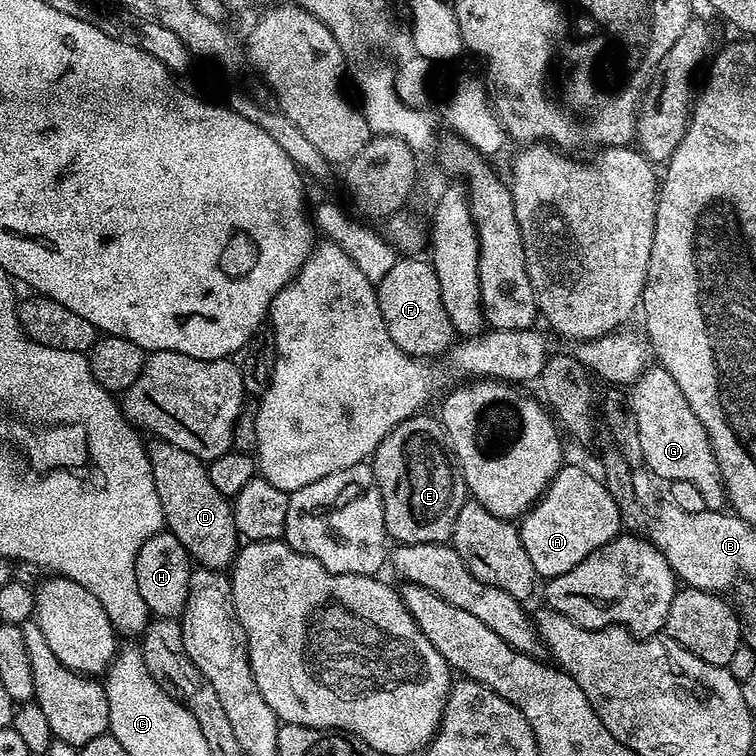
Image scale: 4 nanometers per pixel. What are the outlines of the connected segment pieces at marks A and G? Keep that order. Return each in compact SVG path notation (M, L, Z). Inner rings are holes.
M568 463L557 472L543 496L528 509L518 527L522 546L526 546L526 554L530 554L530 562L534 562L534 570L540 578L551 578L558 574L566 574L566 570L574 570L574 566L578 566L582 558L594 554L594 550L606 546L622 532L619 508L607 492L603 480L592 477L586 469L579 468L576 464Z
M649 366L631 385L630 392L630 407L634 422L638 422L638 438L642 442L643 467L661 476L664 482L694 482L694 486L702 490L705 509L723 509L726 504L724 481L720 479L712 443L702 422L698 422L698 414L690 410L690 402L686 402L682 390L678 390L678 382L674 382L664 368Z

